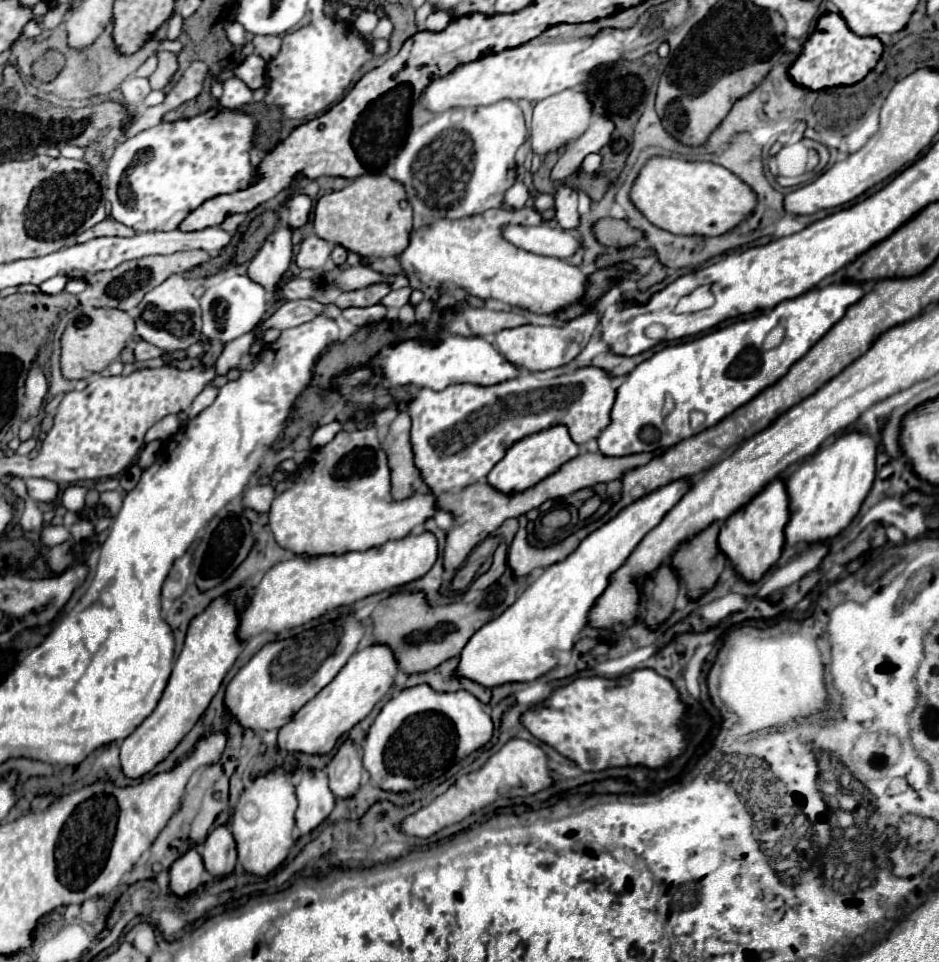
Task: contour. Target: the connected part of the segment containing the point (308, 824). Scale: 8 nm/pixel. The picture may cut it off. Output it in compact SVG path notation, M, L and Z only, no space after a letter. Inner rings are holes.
M303 770L301 780L297 784L297 800L297 828L301 830L301 834L307 834L317 828L335 806L335 796L329 790L329 778L325 770Z

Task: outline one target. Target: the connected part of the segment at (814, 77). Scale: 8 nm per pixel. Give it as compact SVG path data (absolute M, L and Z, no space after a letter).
M823 14L819 18L817 30L807 38L801 48L801 54L789 68L789 76L795 84L809 90L823 90L833 86L849 86L863 80L881 58L883 44L873 36L853 34L839 14Z

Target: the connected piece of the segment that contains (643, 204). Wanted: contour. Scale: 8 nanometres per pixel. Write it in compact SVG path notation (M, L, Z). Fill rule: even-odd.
M653 156L645 162L633 182L631 202L651 224L671 234L721 236L751 214L755 194L719 164Z

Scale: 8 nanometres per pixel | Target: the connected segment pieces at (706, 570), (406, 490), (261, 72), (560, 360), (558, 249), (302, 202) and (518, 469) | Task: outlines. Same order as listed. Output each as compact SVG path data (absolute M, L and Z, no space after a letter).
M713 522L691 540L683 542L671 556L671 564L679 570L679 578L685 582L689 598L693 600L715 586L727 564L727 556L719 548L717 538L719 524Z
M401 412L389 426L389 432L383 440L385 452L389 456L393 496L399 500L425 488L421 470L415 466L415 460L413 460L409 430L411 430L411 418L407 412Z
M249 56L245 58L237 70L235 76L241 78L251 90L259 90L265 84L265 60L261 56Z
M591 306L591 308L587 308L587 312L569 320L565 326L525 324L519 328L501 330L495 334L495 346L499 346L499 350L503 350L503 354L507 354L507 358L511 358L511 362L515 362L515 366L523 366L525 370L557 368L557 366L571 362L585 348L585 344L589 342L589 338L595 332L597 320L599 320L597 306Z
M505 226L503 238L517 248L523 248L533 254L541 256L555 256L555 258L571 258L577 248L579 240L561 228L551 226Z
M291 194L285 200L285 208L287 208L287 222L291 222L291 228L299 228L307 222L309 210L311 210L311 198L307 194Z
M563 424L551 426L547 430L535 432L531 436L521 438L519 442L515 442L507 450L505 458L493 466L493 470L489 472L487 480L491 482L491 486L495 486L497 490L503 490L505 494L523 492L523 490L535 486L537 482L541 482L543 478L547 478L549 474L553 474L555 470L559 470L561 464L565 464L567 460L575 458L577 454L579 454L579 444L573 442L573 438L569 436L567 426L563 426Z

